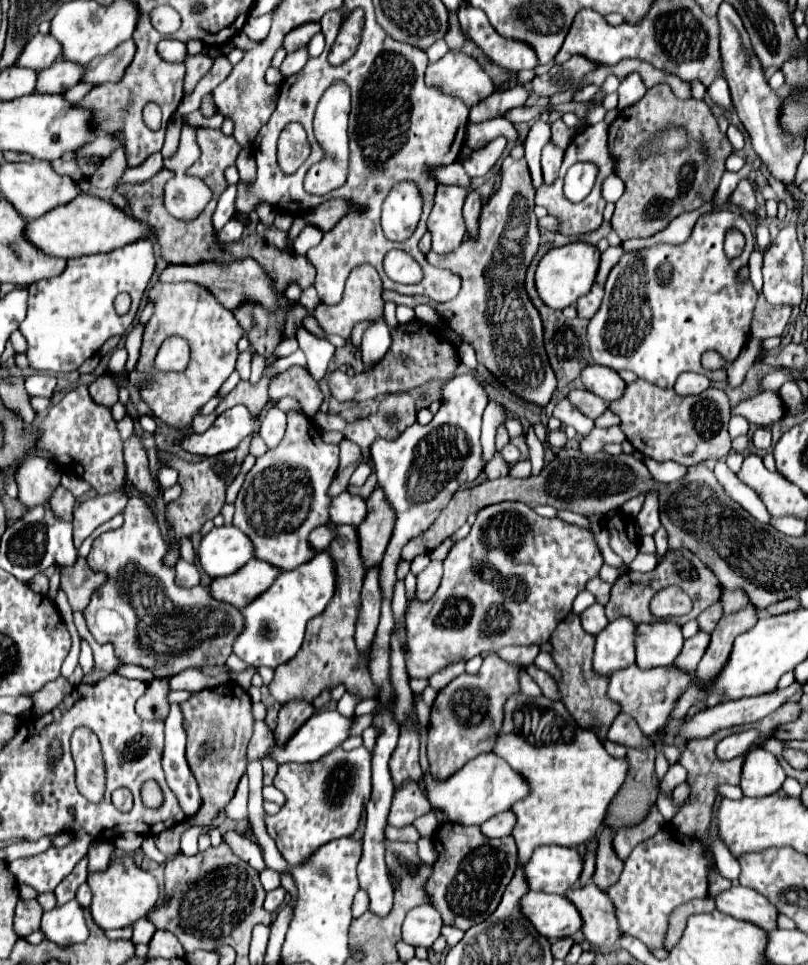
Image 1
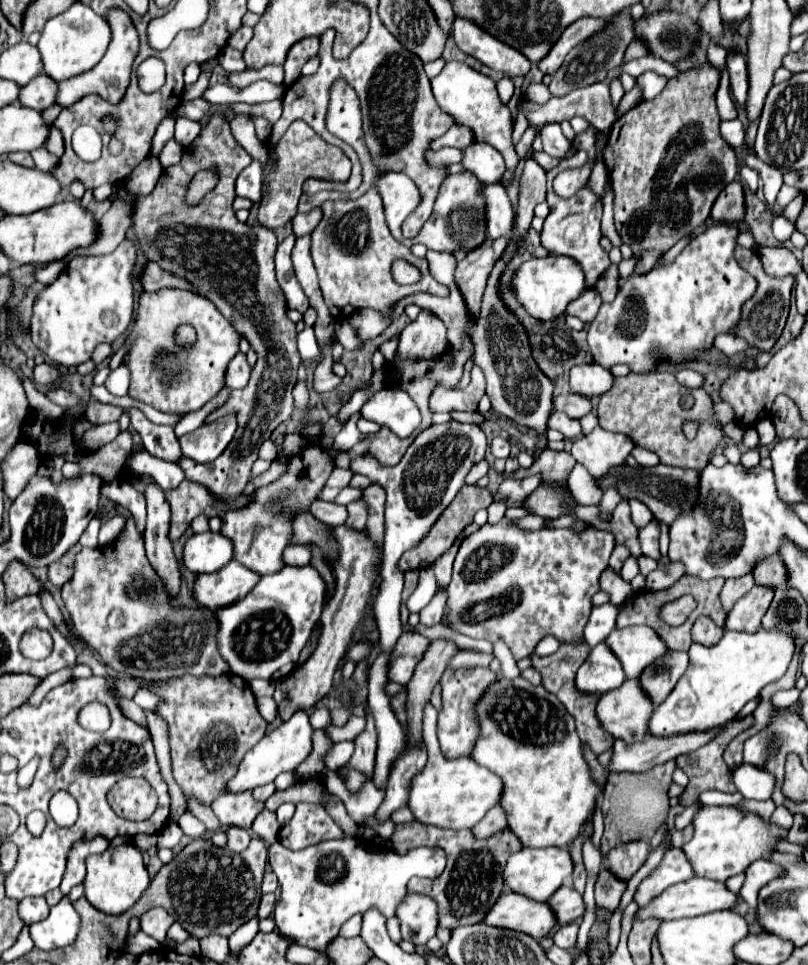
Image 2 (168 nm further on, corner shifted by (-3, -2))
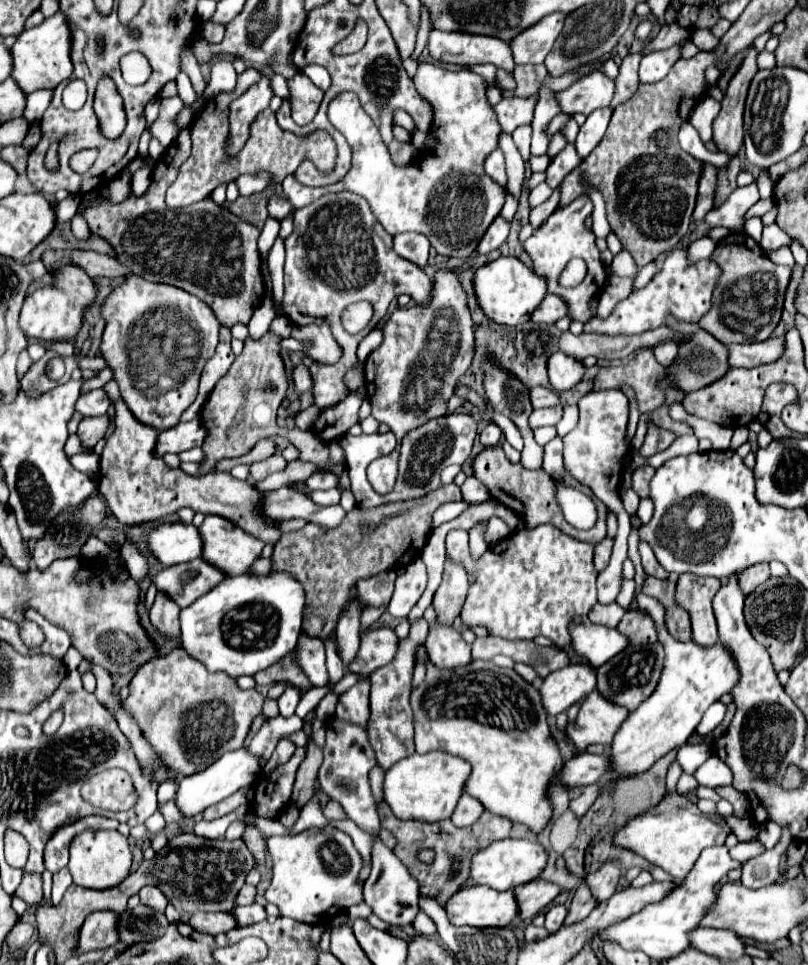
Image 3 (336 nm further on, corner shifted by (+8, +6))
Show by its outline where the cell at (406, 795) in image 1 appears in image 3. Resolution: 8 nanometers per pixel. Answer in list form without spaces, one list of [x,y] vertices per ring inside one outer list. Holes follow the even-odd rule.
[[[421,619],[421,621],[411,625],[411,631],[405,639],[399,639],[395,659],[389,665],[375,669],[369,675],[369,681],[371,681],[371,717],[367,721],[367,735],[369,735],[369,741],[375,749],[375,753],[377,753],[377,763],[383,769],[389,769],[399,759],[415,753],[413,711],[409,707],[409,693],[411,693],[411,679],[413,679],[413,669],[415,669],[415,653],[417,653],[417,647],[425,643],[425,639],[427,639],[427,621]]]

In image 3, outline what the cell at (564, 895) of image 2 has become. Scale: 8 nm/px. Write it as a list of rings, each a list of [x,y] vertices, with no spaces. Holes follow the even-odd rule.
[[[533,879],[525,885],[519,885],[517,889],[513,889],[517,905],[519,905],[517,919],[519,921],[533,919],[559,895],[559,891],[561,891],[559,885],[549,883],[545,879]]]

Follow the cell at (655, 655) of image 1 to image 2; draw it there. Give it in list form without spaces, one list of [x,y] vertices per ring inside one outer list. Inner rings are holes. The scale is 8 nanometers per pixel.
[[[646,625],[614,629],[606,641],[610,649],[614,649],[616,657],[620,657],[628,679],[640,677],[646,667],[670,653],[664,639]]]

